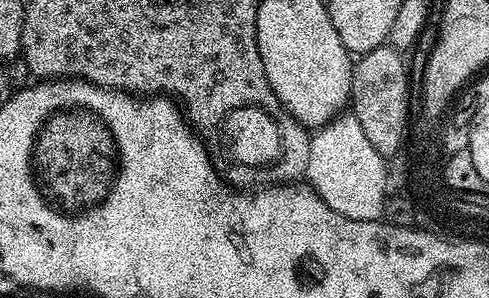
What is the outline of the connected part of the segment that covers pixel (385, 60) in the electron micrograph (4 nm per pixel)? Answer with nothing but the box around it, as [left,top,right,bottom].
[350,46,408,149]

